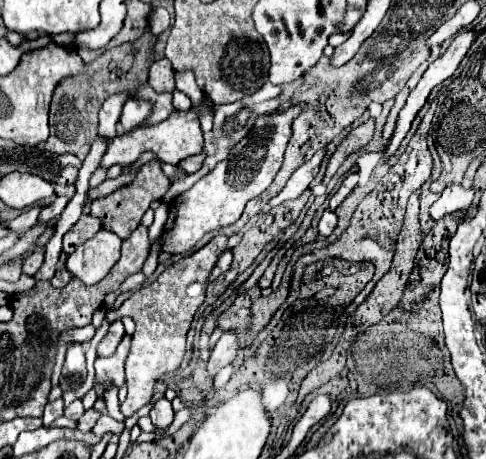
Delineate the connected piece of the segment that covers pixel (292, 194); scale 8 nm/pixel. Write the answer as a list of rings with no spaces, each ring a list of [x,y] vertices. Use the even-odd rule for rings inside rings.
[[[320,148],[308,162],[304,162],[298,170],[294,170],[294,174],[290,176],[290,180],[288,180],[286,186],[282,188],[282,192],[276,194],[276,196],[268,202],[266,208],[270,210],[270,208],[274,208],[274,206],[282,204],[284,200],[294,200],[294,198],[298,198],[298,196],[310,186],[310,182],[314,180],[314,176],[318,174],[324,156],[326,156],[326,148]]]

